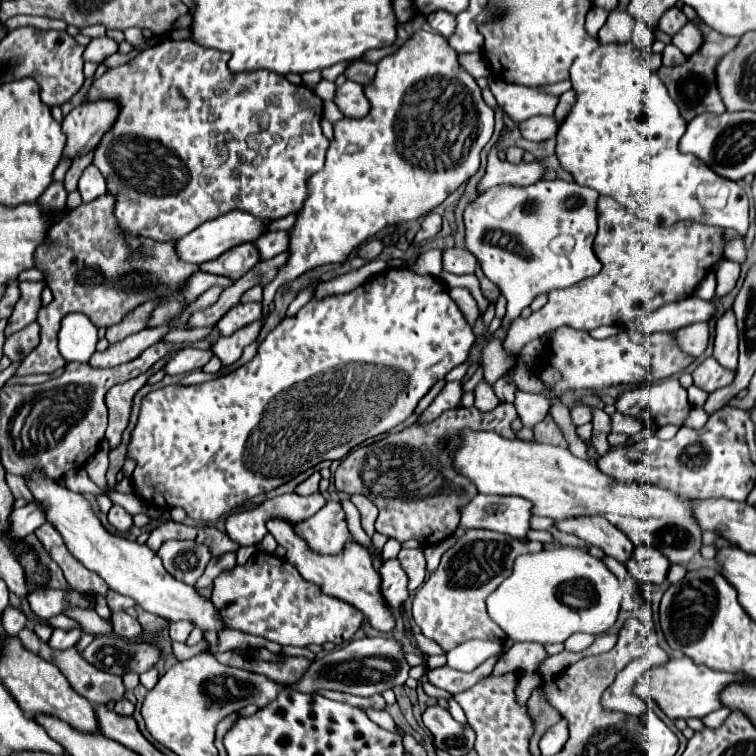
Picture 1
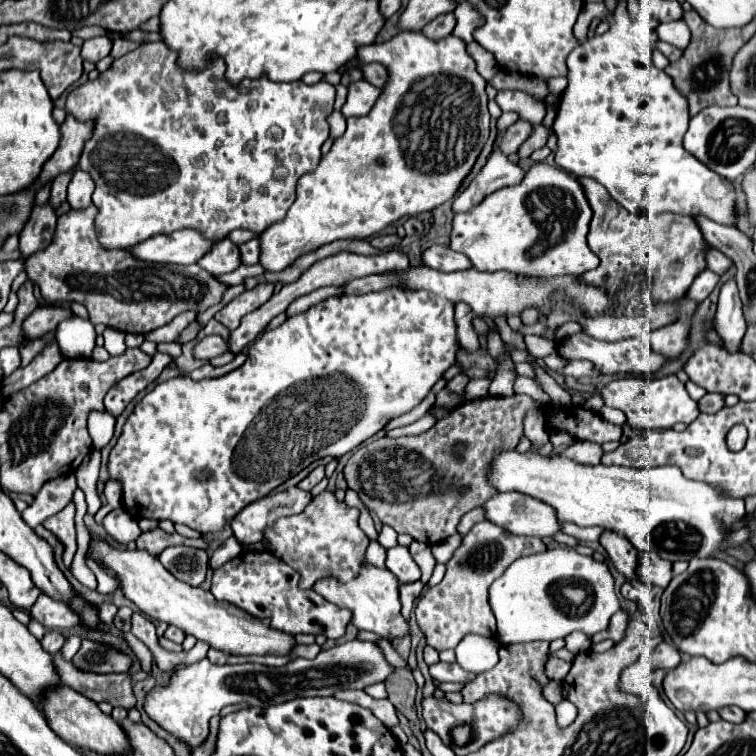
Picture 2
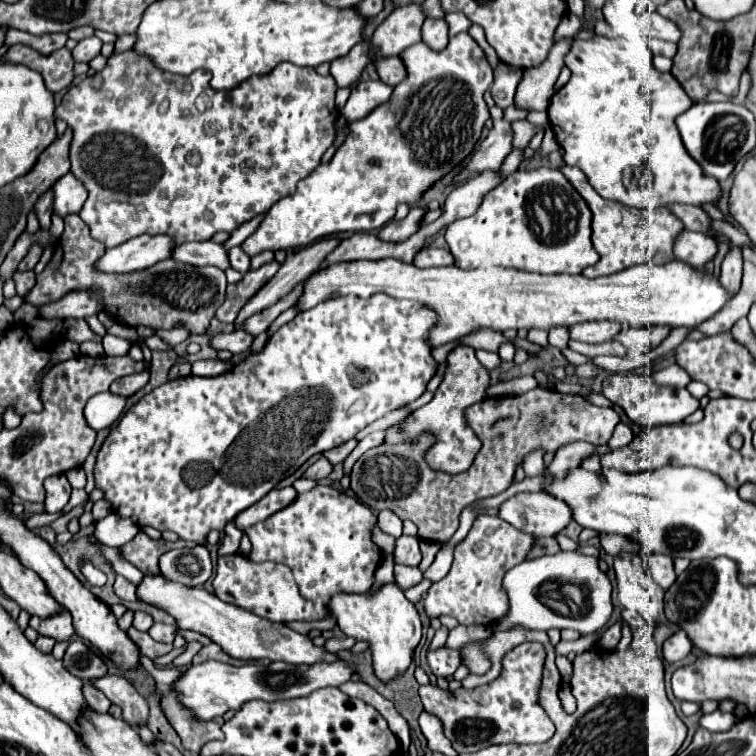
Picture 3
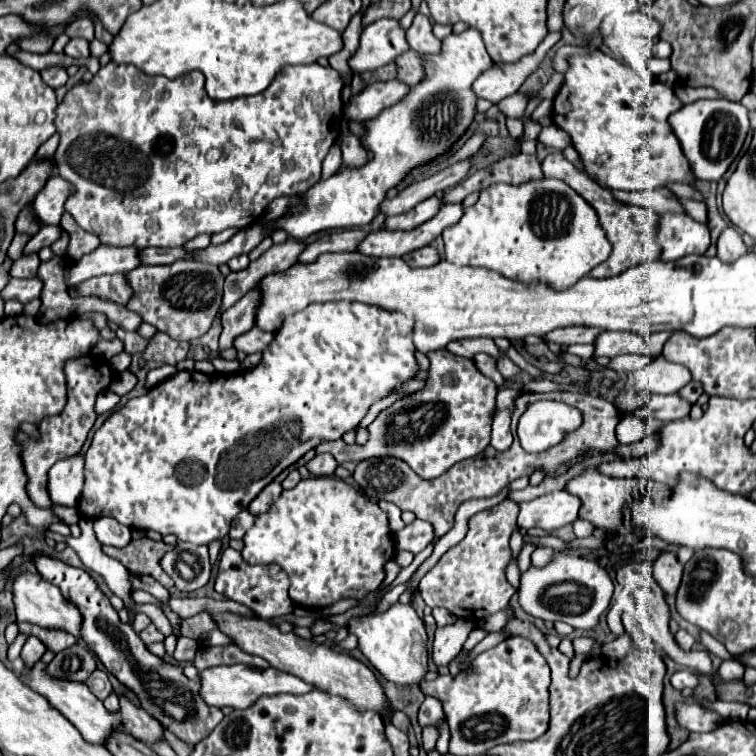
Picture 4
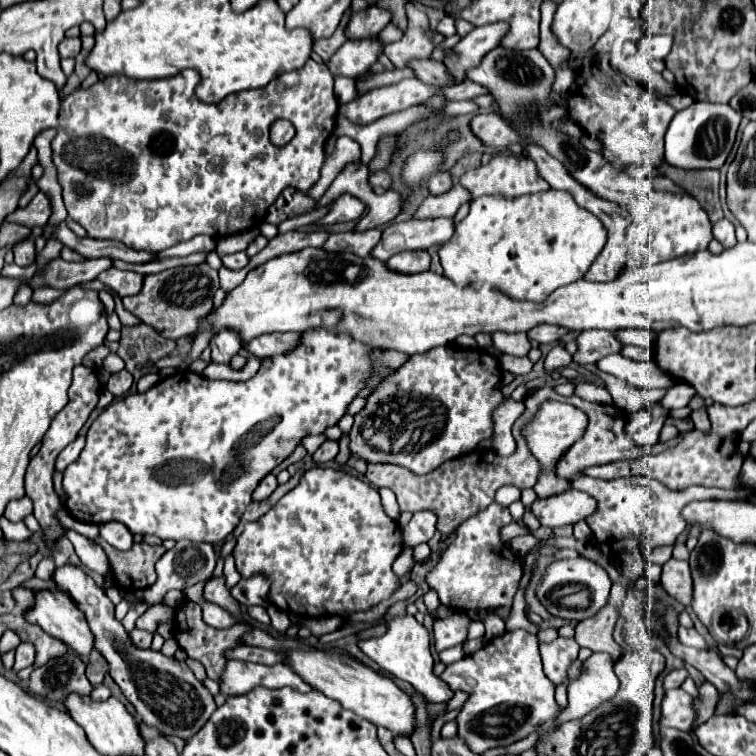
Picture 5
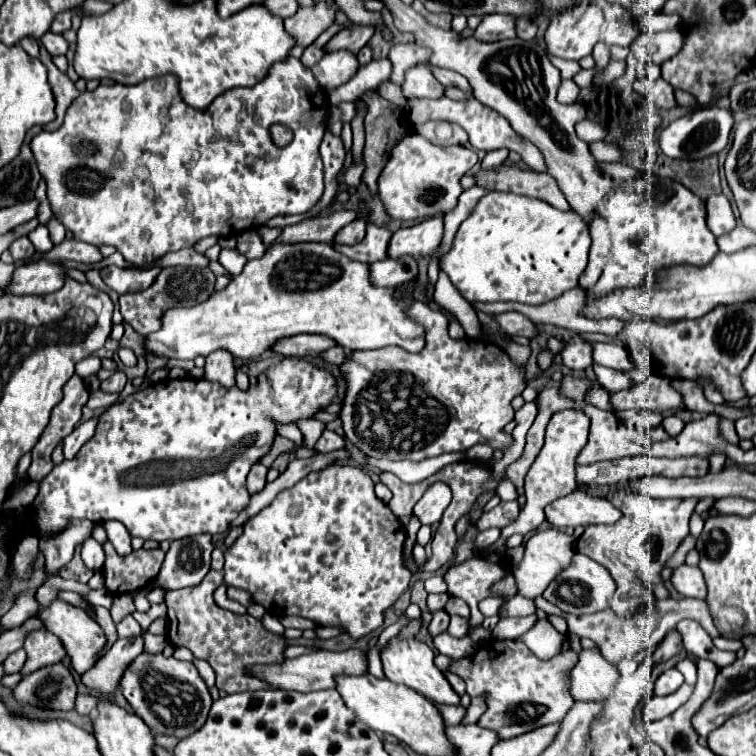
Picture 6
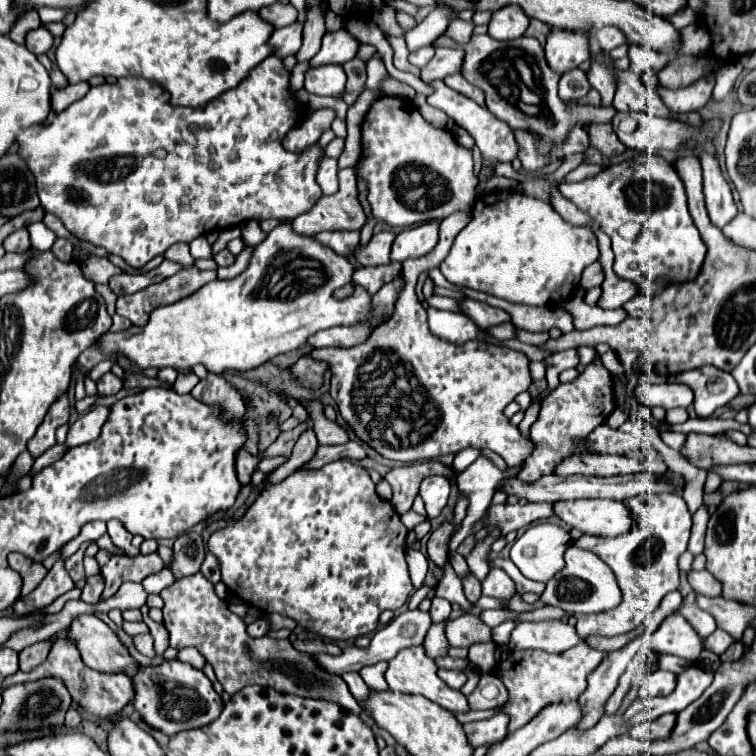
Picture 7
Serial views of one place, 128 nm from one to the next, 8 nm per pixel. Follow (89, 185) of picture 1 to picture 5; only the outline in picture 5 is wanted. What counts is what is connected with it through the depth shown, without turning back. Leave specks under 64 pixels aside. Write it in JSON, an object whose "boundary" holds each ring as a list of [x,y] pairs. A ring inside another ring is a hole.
{"boundary":[[[38,192],[34,196],[34,200],[26,206],[26,208],[18,208],[16,212],[12,212],[6,222],[18,222],[18,224],[26,224],[26,226],[46,226],[48,218],[52,214],[52,204],[50,198],[44,192]]]}

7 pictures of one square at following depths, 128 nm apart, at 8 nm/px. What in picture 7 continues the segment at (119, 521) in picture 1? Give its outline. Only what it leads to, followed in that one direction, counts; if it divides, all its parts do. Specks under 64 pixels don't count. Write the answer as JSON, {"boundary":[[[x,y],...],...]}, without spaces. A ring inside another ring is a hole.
{"boundary":[[[110,520],[108,522],[108,534],[110,534],[114,546],[118,546],[120,550],[124,550],[124,554],[128,554],[128,556],[136,556],[138,554],[138,550],[130,544],[132,542],[132,534],[122,526],[122,522]]]}

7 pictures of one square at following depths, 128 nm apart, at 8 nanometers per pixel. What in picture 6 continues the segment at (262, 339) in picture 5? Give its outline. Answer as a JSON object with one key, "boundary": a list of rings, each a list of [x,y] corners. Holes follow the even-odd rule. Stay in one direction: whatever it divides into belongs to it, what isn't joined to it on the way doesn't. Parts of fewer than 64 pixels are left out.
{"boundary":[[[296,334],[296,336],[288,336],[288,338],[280,340],[280,344],[276,344],[276,348],[270,348],[270,350],[278,352],[282,356],[310,356],[310,358],[316,358],[320,352],[324,352],[332,346],[336,346],[336,342],[332,342],[326,336]]]}

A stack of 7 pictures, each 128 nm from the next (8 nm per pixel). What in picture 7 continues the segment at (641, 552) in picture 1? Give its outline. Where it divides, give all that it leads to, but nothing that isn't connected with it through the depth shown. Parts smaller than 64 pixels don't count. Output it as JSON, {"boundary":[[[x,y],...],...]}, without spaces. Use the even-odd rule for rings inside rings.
{"boundary":[[[690,570],[688,572],[688,584],[692,586],[692,590],[696,594],[704,594],[704,596],[720,596],[720,582],[708,572],[708,570]]]}

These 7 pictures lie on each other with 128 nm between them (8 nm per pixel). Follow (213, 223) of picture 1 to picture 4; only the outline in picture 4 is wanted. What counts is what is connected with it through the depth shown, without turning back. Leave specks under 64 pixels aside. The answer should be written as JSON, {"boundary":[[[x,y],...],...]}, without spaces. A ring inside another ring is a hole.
{"boundary":[[[98,246],[80,262],[68,264],[64,268],[64,278],[68,286],[76,286],[94,276],[126,274],[140,264],[140,250],[136,246]]]}

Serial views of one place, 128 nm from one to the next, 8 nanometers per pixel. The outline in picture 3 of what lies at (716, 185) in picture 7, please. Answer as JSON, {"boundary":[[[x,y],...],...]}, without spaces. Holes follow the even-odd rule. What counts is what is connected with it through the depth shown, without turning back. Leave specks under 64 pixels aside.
{"boundary":[[[734,246],[724,258],[720,282],[724,284],[724,288],[728,288],[728,292],[732,292],[732,296],[738,294],[742,282],[742,252],[738,246]]]}

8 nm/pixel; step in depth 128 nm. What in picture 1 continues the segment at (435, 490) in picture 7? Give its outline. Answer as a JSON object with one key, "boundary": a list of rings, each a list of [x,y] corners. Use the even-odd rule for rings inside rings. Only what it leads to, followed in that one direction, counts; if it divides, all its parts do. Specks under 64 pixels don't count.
{"boundary":[[[386,560],[380,568],[380,592],[386,604],[394,610],[400,610],[402,604],[408,600],[408,576],[404,574],[398,560]]]}

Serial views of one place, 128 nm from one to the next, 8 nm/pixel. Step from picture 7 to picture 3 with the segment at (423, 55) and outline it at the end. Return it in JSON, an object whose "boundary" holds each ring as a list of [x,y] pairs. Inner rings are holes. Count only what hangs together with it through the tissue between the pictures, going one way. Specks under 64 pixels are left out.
{"boundary":[[[428,18],[422,26],[422,40],[432,48],[432,50],[442,50],[448,44],[448,24],[446,20],[434,20]]]}

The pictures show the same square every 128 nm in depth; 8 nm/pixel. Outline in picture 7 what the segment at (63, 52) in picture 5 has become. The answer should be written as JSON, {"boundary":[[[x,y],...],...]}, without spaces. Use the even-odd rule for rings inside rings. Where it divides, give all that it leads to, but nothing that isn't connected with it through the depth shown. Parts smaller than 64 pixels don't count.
{"boundary":[[[40,26],[40,28],[32,30],[32,32],[28,32],[26,46],[34,54],[46,54],[54,46],[54,36],[44,26]]]}

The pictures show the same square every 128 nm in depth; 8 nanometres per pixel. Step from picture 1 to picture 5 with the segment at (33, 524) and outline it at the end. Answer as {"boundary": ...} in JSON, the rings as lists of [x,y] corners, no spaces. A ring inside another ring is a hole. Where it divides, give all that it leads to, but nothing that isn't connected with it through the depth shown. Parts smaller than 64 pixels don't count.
{"boundary":[[[80,436],[80,438],[76,438],[72,444],[68,444],[68,446],[60,452],[60,456],[58,456],[58,460],[56,460],[56,470],[58,470],[58,472],[64,472],[72,462],[76,462],[78,456],[80,456],[80,452],[82,452],[82,448],[84,448],[84,438]]]}

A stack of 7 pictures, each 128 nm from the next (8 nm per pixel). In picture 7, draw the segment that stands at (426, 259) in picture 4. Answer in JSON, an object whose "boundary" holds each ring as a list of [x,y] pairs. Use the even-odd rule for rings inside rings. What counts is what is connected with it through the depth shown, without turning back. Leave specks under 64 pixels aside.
{"boundary":[[[390,262],[386,266],[380,268],[358,268],[354,272],[354,282],[368,288],[370,294],[376,294],[384,284],[388,284],[390,280],[394,280],[396,276],[400,276],[402,272],[402,264],[400,262]]]}

